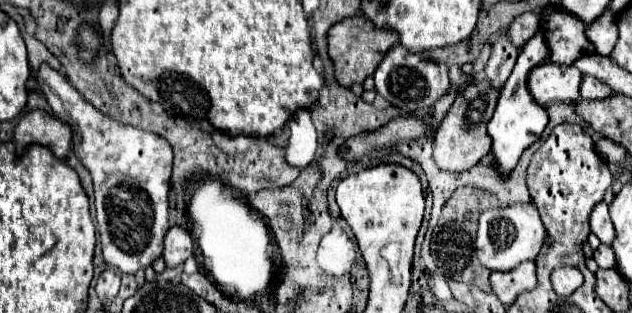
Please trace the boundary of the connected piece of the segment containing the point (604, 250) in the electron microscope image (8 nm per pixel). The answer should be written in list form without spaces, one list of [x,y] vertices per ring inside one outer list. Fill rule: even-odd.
[[[600,244],[598,250],[594,252],[594,260],[598,262],[600,268],[614,268],[616,266],[616,256],[610,244]]]

